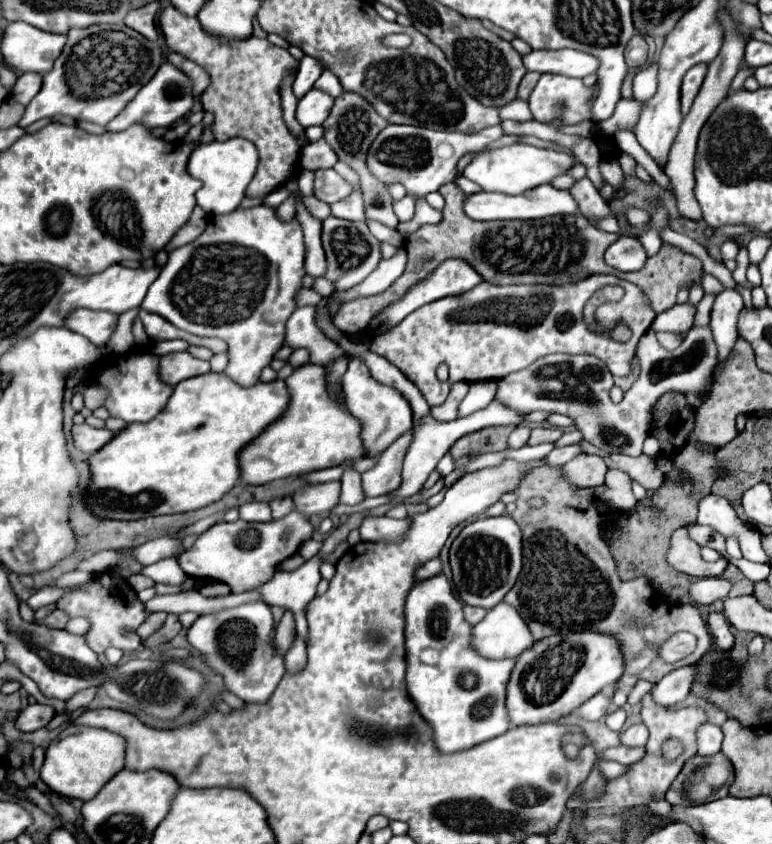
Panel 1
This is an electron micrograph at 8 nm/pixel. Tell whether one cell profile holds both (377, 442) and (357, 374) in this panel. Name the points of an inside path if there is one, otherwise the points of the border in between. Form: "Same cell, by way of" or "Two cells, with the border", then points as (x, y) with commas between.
Same cell, by way of (374, 446)

